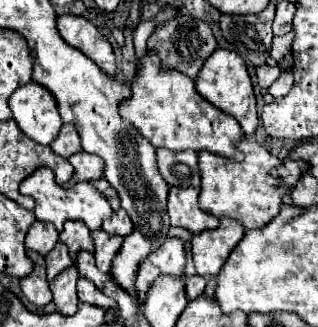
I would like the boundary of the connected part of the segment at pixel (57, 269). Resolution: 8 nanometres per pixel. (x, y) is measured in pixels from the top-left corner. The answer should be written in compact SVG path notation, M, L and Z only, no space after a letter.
M58 242L58 244L54 246L54 250L46 254L46 274L48 274L48 282L56 280L56 276L58 276L62 270L70 268L72 264L74 264L74 262L72 262L72 258L70 258L68 248L66 248L62 242Z

